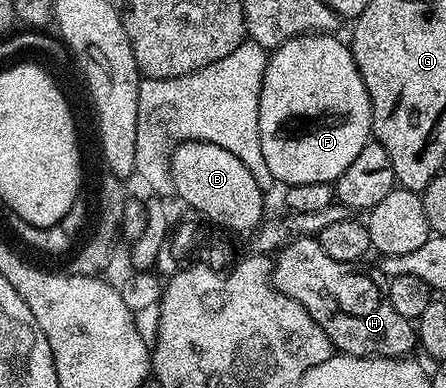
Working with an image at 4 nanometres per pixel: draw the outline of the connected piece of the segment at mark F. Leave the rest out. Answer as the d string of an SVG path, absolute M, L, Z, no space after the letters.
M334 34L297 36L291 40L286 40L281 46L269 53L260 96L260 150L264 150L264 162L268 162L268 170L272 170L274 179L279 185L289 186L304 182L334 184L340 178L340 174L344 174L344 170L348 170L348 166L352 166L356 154L360 154L360 150L364 150L364 146L371 143L370 95L360 78L360 70L356 66L354 56L350 53L349 43L345 39L337 40L338 38Z

